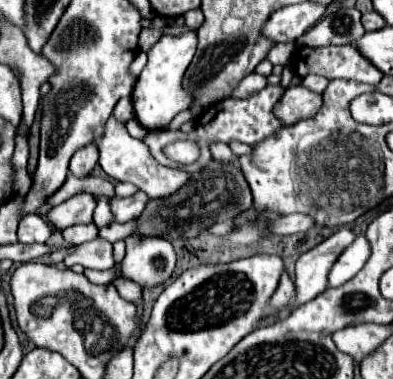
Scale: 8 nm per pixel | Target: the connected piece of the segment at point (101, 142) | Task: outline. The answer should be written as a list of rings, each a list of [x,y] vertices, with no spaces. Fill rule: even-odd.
[[[109,116],[109,120],[103,126],[103,136],[97,138],[95,144],[99,148],[99,164],[101,164],[101,168],[111,178],[115,178],[119,182],[135,184],[139,190],[149,194],[149,198],[167,198],[167,196],[179,192],[189,182],[189,174],[187,172],[175,170],[175,168],[165,168],[157,160],[153,160],[149,150],[147,150],[147,146],[141,140],[131,138],[127,128],[125,128],[125,122],[117,120],[115,116]]]

